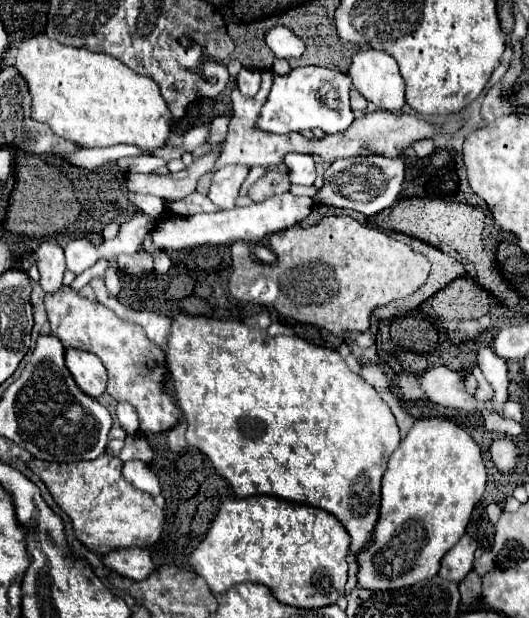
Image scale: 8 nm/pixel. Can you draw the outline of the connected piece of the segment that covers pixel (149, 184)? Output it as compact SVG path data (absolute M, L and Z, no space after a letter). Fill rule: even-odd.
M219 143L179 173L169 173L169 175L129 173L127 175L127 189L131 193L145 193L145 195L161 197L161 199L183 199L195 191L199 177L213 169L221 150L222 144ZM205 163L207 163L207 167L205 167Z

